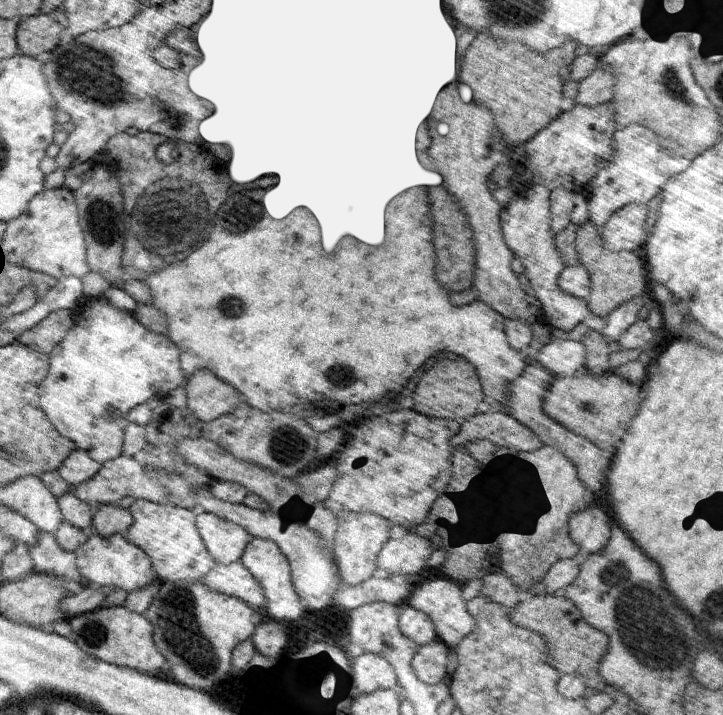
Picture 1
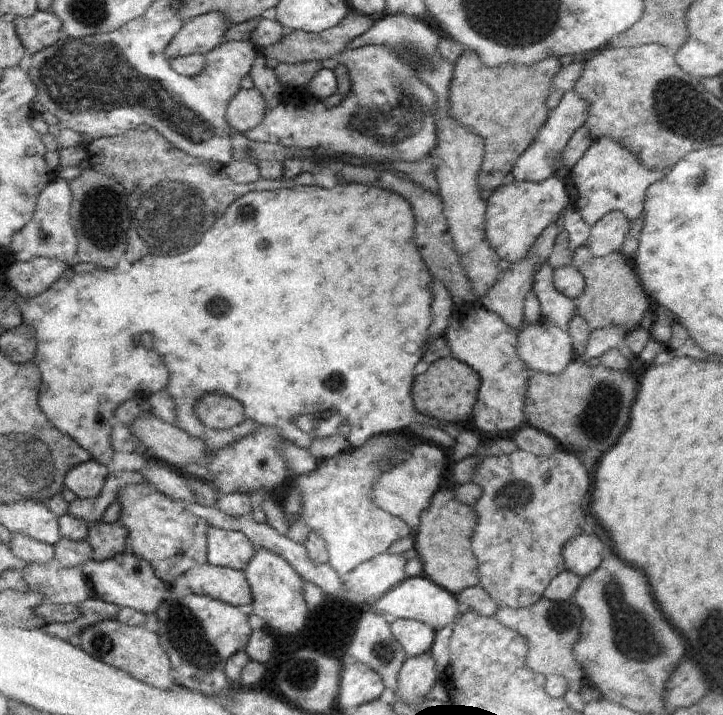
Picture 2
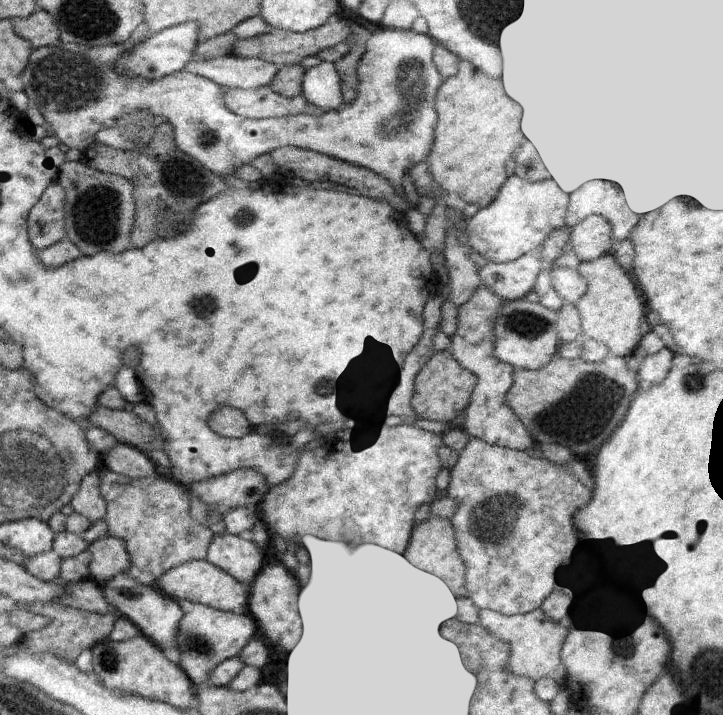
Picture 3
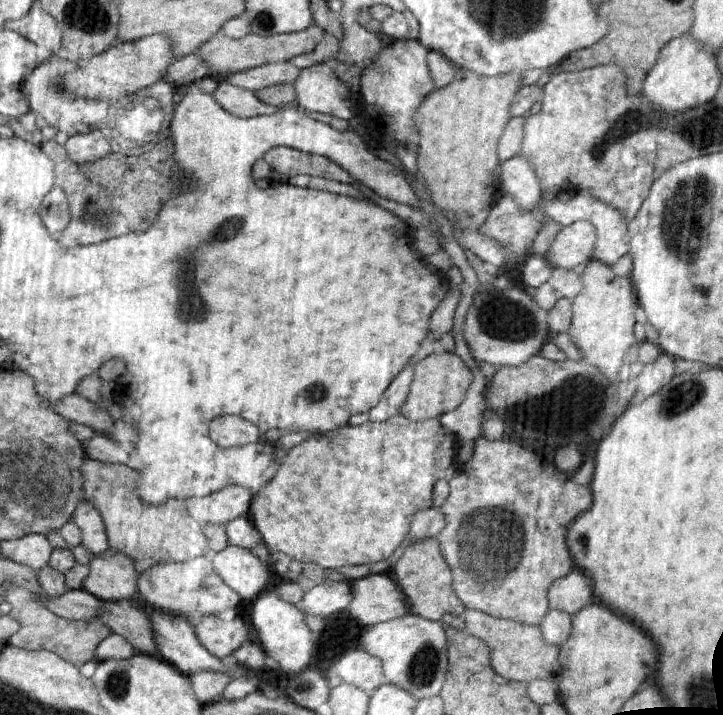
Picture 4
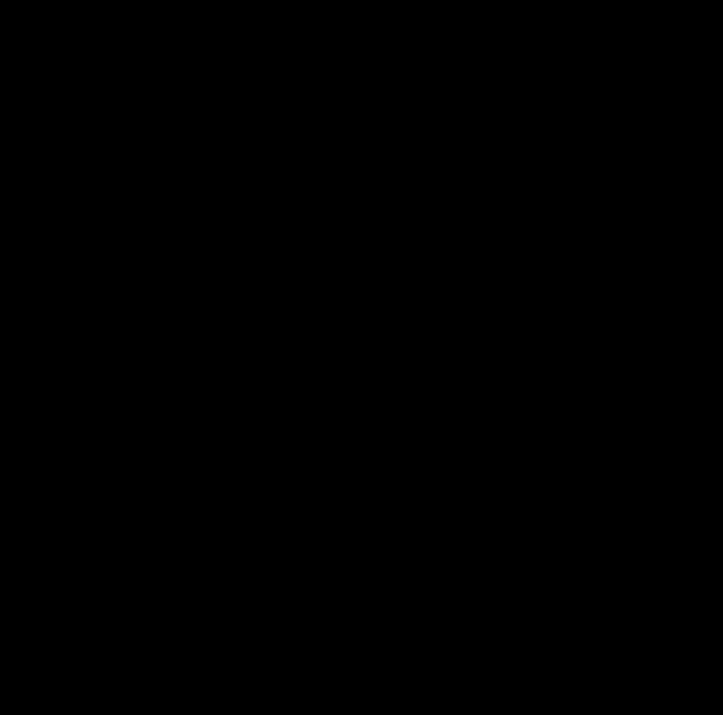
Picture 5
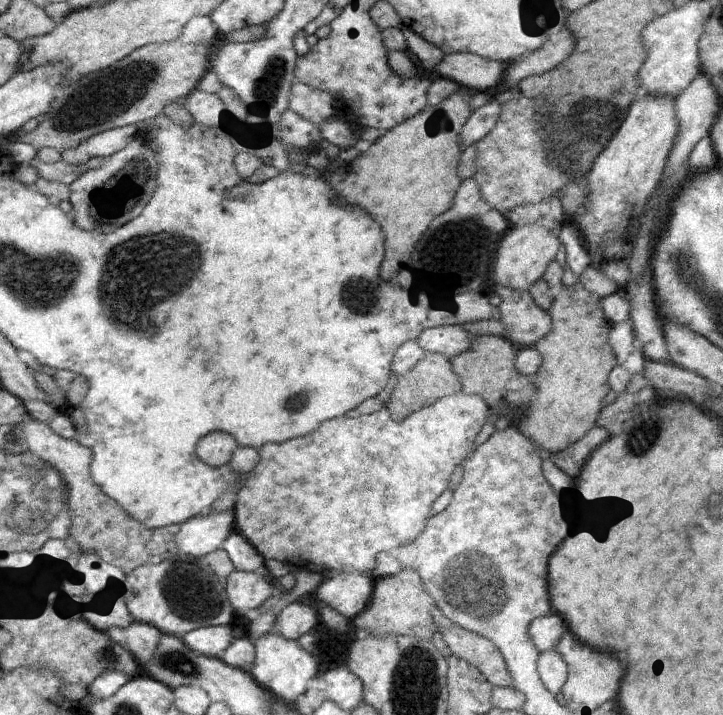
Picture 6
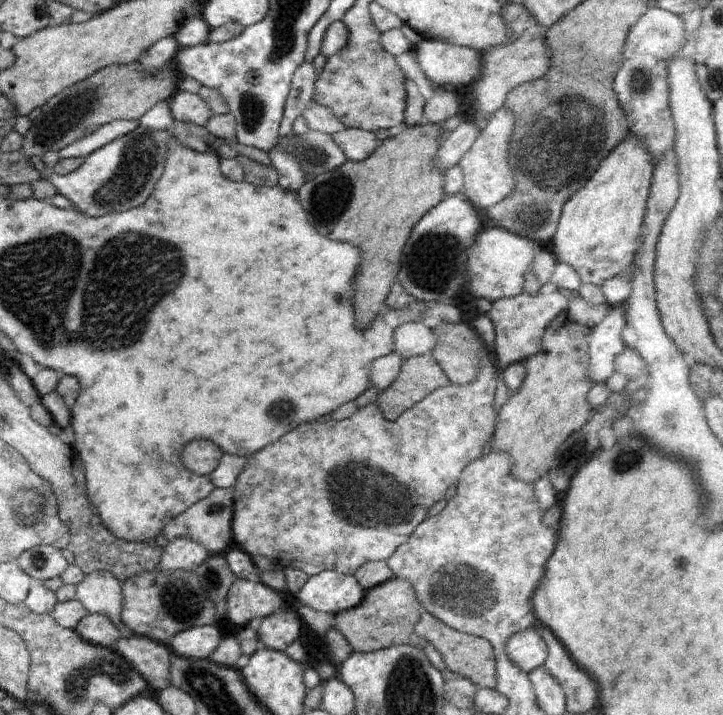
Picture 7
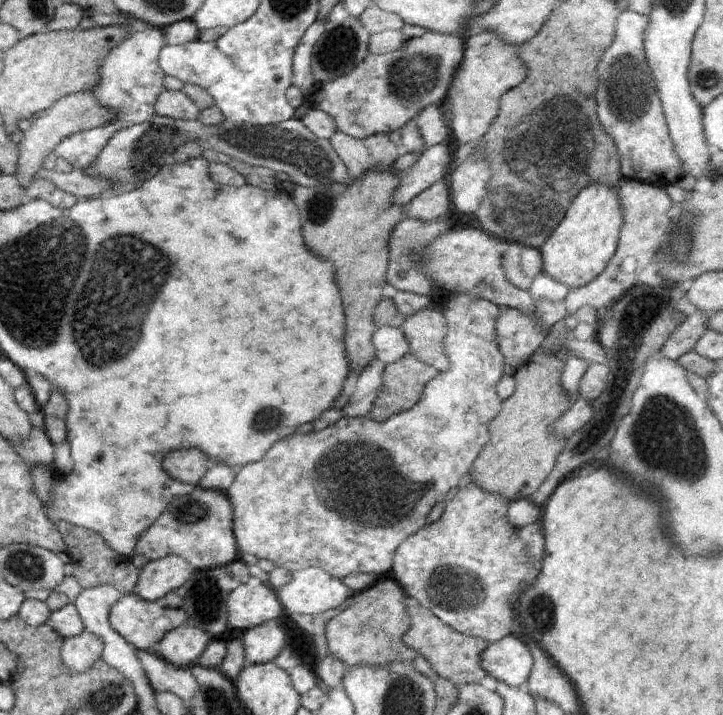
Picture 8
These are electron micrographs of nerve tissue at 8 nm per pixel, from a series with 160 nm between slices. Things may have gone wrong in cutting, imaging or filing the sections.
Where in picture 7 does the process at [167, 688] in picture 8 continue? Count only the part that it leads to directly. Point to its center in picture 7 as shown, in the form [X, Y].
[151, 659]

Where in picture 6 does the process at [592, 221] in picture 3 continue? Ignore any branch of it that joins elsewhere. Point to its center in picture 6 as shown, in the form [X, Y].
[521, 258]

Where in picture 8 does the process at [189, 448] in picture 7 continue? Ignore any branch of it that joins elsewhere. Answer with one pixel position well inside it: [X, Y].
[188, 465]

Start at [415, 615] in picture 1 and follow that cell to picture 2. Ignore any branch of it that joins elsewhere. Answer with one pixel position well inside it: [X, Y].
[416, 639]

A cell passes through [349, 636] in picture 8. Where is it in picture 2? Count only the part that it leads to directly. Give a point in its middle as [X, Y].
[443, 542]

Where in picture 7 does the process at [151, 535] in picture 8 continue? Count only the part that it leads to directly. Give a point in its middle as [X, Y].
[210, 521]

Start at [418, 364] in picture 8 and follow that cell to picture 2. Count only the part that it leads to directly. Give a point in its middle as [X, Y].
[448, 391]

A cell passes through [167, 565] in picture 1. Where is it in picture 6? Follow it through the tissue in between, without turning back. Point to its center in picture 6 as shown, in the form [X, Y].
[98, 526]

